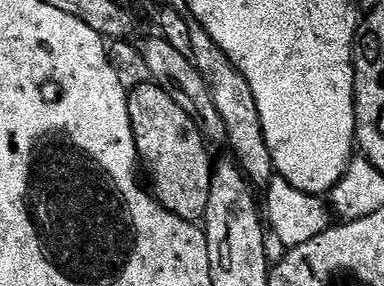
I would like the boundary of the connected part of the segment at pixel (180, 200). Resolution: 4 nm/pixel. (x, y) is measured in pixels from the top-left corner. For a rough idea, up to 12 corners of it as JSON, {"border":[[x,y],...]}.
{"border":[[153,83],[129,92],[153,198],[203,220],[212,160],[197,125]]}

